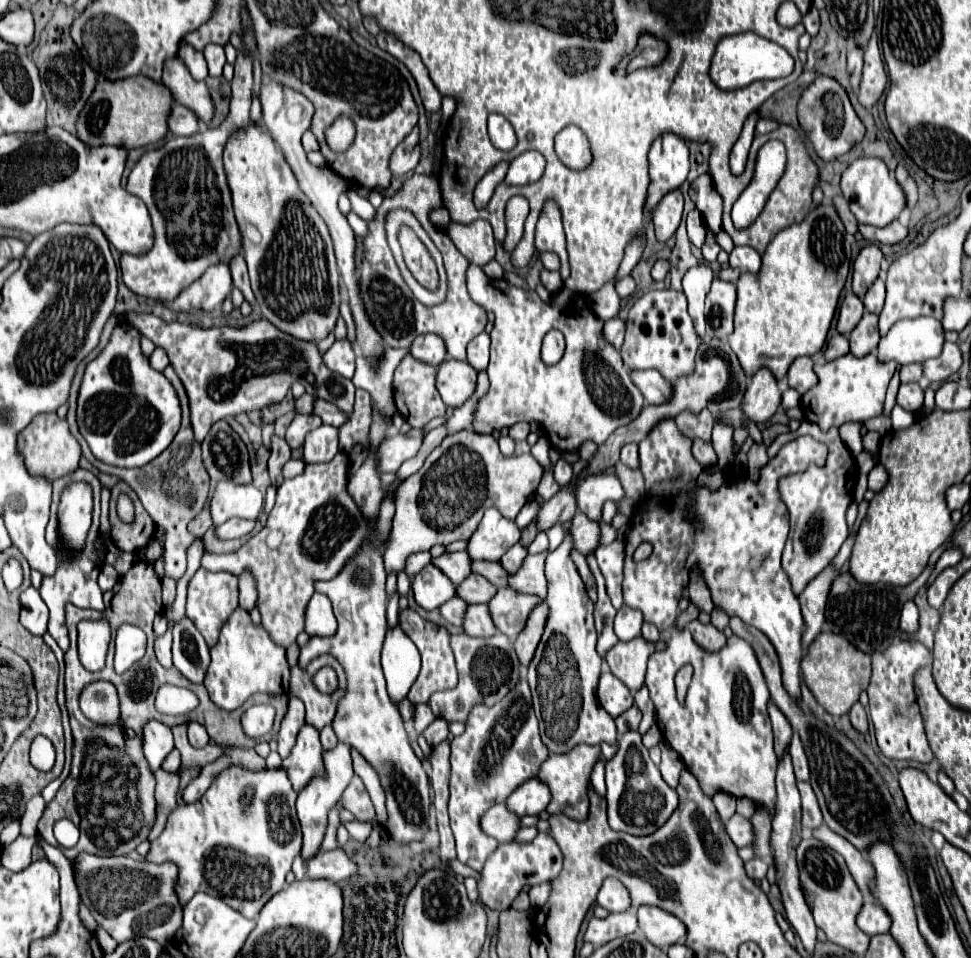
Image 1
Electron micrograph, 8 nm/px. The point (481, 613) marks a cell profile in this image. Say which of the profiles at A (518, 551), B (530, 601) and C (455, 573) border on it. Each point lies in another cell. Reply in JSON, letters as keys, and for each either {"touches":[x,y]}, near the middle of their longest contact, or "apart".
{"A":"apart","B":{"touches":[492,617]},"C":"apart"}

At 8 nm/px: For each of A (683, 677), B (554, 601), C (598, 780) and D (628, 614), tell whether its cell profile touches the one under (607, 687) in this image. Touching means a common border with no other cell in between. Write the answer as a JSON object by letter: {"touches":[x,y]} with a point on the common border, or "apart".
{"A":"apart","B":{"touches":[597,697]},"C":"apart","D":"apart"}

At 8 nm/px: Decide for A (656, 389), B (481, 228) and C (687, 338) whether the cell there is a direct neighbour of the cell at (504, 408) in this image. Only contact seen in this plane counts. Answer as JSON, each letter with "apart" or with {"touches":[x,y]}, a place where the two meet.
{"A":{"touches":[636,386]},"B":{"touches":[475,264]},"C":{"touches":[623,361]}}

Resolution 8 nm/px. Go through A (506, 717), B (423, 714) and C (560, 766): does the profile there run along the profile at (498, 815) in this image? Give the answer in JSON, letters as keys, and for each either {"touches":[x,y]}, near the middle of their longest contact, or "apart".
{"A":{"touches":[481,819]},"B":"apart","C":"apart"}

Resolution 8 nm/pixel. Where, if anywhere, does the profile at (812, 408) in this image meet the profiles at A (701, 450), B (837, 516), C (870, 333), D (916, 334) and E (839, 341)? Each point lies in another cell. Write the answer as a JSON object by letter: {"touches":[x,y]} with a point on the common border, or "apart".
{"A":"apart","B":{"touches":[819,427]},"C":{"touches":[861,356]},"D":{"touches":[886,362]},"E":{"touches":[837,357]}}

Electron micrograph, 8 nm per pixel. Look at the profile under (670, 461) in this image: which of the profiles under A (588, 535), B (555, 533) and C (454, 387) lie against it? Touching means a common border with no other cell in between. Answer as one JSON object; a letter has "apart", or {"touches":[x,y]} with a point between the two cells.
{"A":"apart","B":"apart","C":"apart"}

